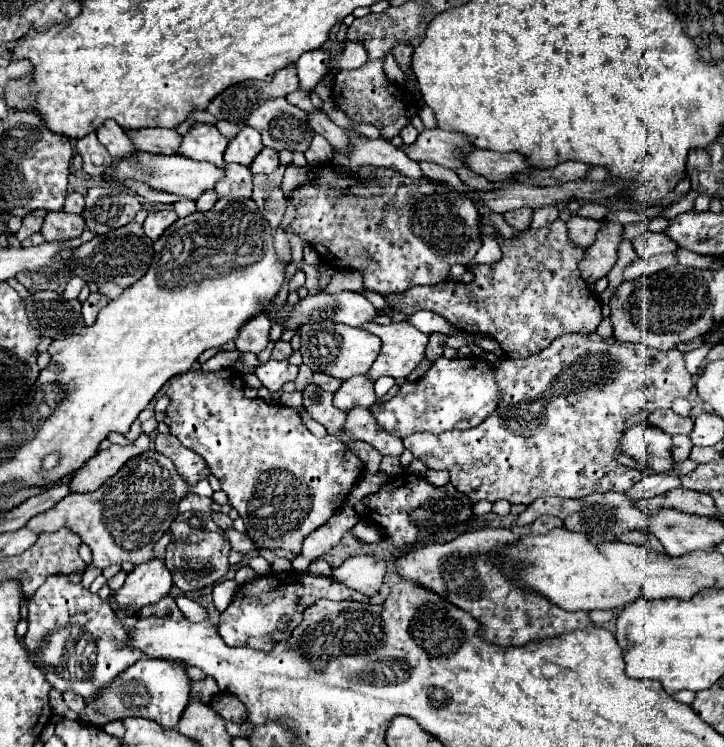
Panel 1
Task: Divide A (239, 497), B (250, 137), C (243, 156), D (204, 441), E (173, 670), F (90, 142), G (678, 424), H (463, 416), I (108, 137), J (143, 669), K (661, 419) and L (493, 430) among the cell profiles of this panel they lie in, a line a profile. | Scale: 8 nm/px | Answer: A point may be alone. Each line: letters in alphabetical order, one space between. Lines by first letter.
A D
B C
E J
F
G K
H
I
L

